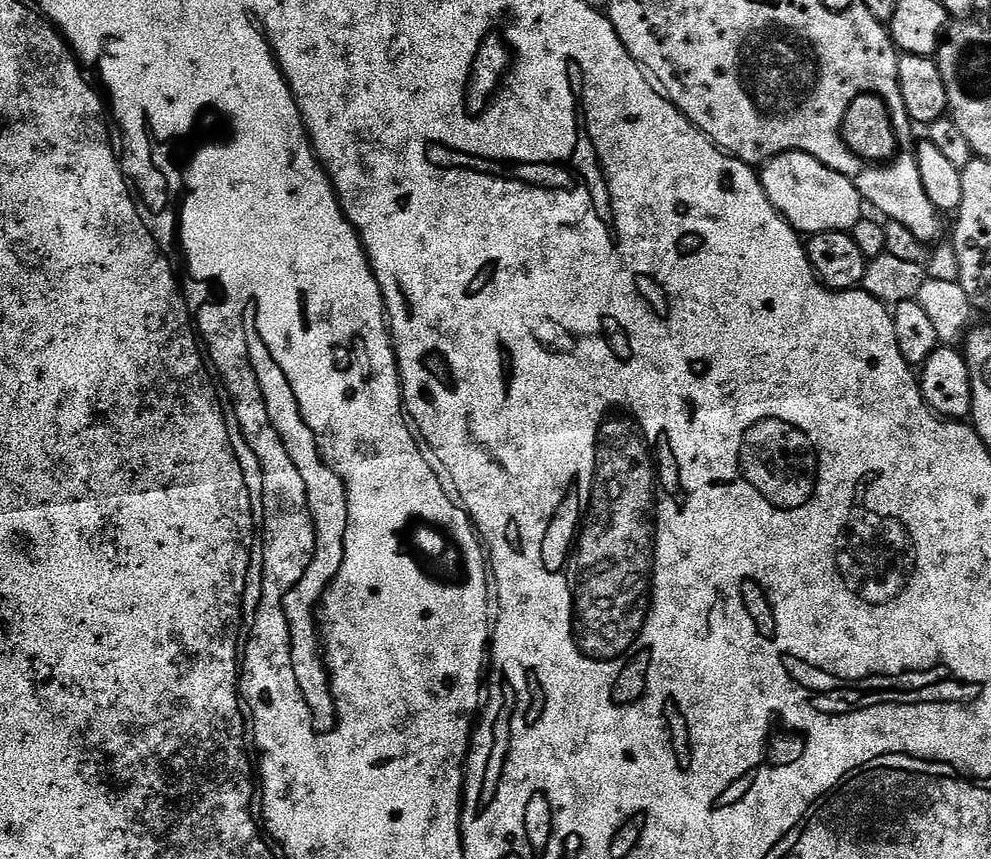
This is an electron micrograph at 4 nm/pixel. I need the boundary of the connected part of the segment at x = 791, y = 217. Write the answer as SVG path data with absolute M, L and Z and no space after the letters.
M783 152L769 160L759 169L758 175L762 186L766 190L766 198L770 198L772 205L783 214L784 221L801 234L814 232L851 232L857 222L865 215L866 201L859 190L842 174L830 170L818 158L805 152Z

